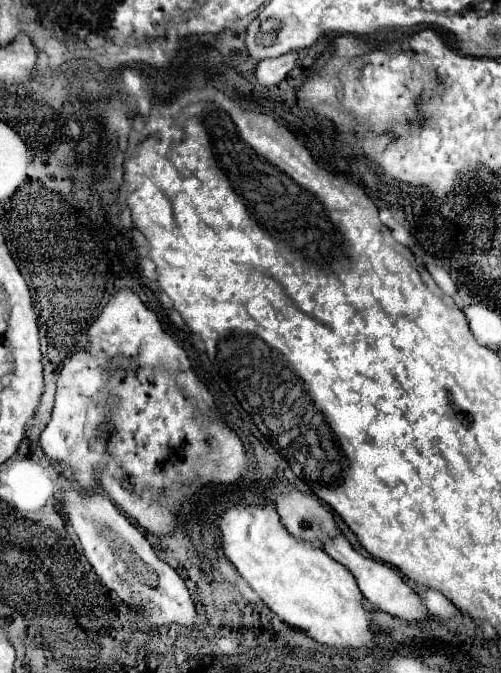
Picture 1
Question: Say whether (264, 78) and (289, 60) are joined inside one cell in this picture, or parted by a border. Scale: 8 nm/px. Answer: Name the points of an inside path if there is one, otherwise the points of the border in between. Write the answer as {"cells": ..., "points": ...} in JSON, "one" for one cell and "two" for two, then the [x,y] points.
{"cells":"one","points":[[274,65]]}

